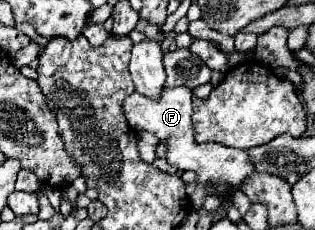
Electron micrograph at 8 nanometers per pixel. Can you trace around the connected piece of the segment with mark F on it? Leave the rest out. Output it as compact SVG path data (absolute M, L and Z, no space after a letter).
M166 88L162 90L162 96L158 100L142 96L134 92L124 102L126 120L130 122L130 128L134 130L146 130L154 134L162 144L166 144L166 162L170 166L176 166L178 170L194 170L198 174L196 192L190 196L192 206L200 208L206 198L206 182L212 182L218 194L226 194L226 190L240 188L246 176L254 172L248 156L244 150L238 148L226 148L222 144L196 144L194 142L194 124L192 124L192 90L182 88Z

